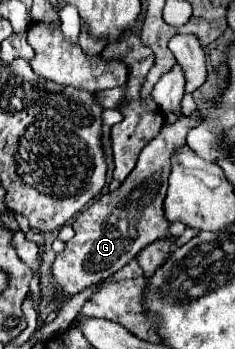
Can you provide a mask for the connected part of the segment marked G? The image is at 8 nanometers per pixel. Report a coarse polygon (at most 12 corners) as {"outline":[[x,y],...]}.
{"outline":[[195,116],[163,126],[117,190],[71,224],[51,268],[53,300],[107,280],[167,236],[175,144]]}

